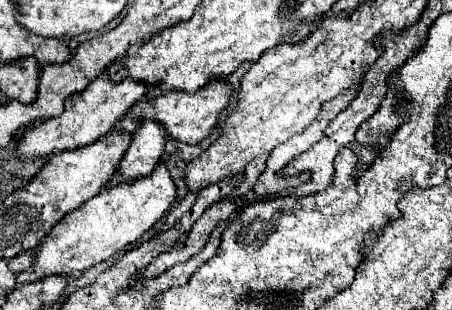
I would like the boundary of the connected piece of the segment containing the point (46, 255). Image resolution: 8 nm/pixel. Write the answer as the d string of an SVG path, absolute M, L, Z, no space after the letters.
M159 159L159 163L155 165L155 169L145 175L145 177L137 177L133 183L119 183L113 187L107 187L103 191L99 191L91 201L83 203L79 209L75 209L73 213L69 213L67 217L63 217L63 221L59 221L53 231L45 237L45 241L39 247L39 253L33 259L33 279L17 279L17 283L25 283L25 281L37 281L43 279L47 275L55 275L55 273L63 273L63 275L79 275L85 269L113 257L121 247L139 241L149 229L155 227L155 223L159 223L167 211L171 209L171 205L177 199L177 187L169 175L167 163L163 159Z

